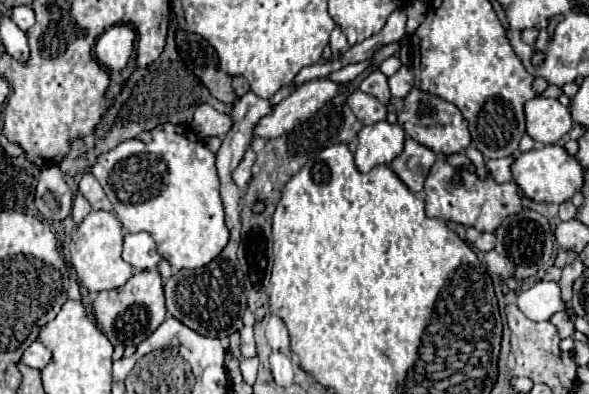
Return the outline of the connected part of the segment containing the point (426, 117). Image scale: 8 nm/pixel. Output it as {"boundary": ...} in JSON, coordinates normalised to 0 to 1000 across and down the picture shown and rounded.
{"boundary":[[[701,223],[688,244],[684,274],[681,274],[681,284],[674,284],[674,299],[677,299],[677,320],[684,320],[684,330],[691,335],[694,350],[701,350],[705,360],[725,371],[739,391],[752,391],[752,396],[779,391],[789,376],[796,376],[796,365],[800,365],[793,310],[783,294],[783,284],[769,264],[749,254],[745,244],[725,239],[711,223]]]}

